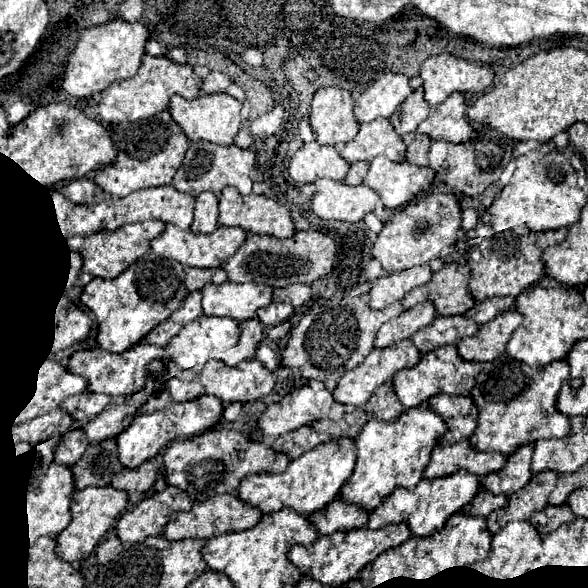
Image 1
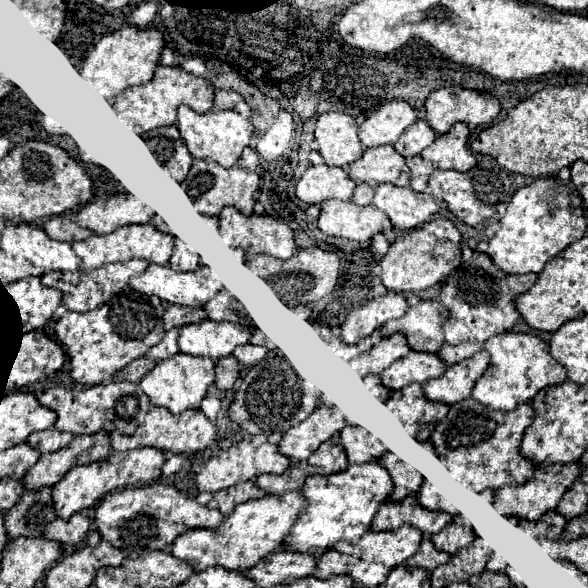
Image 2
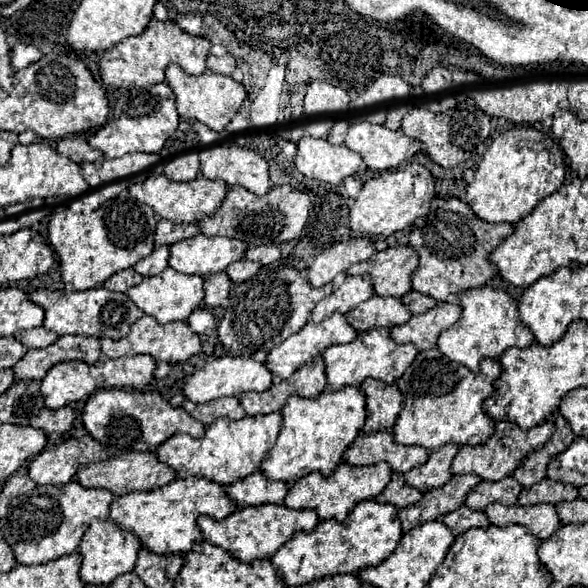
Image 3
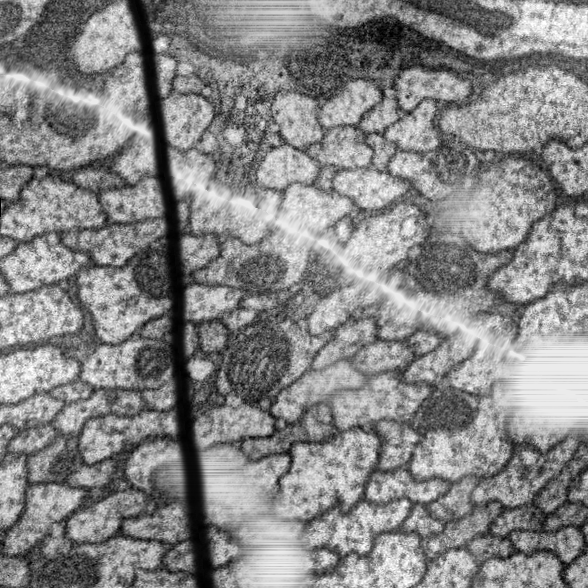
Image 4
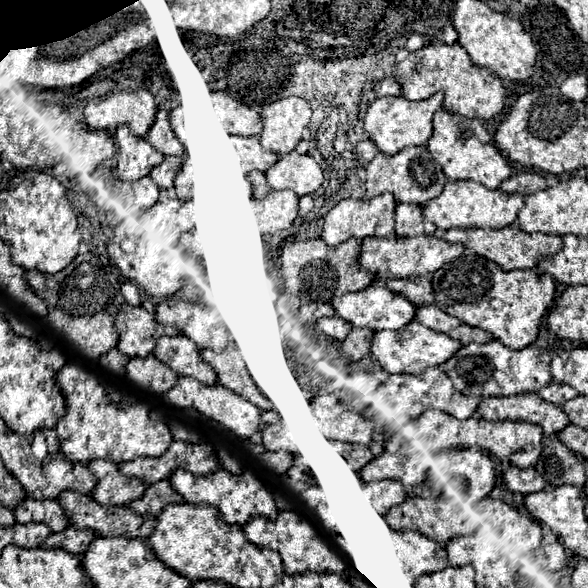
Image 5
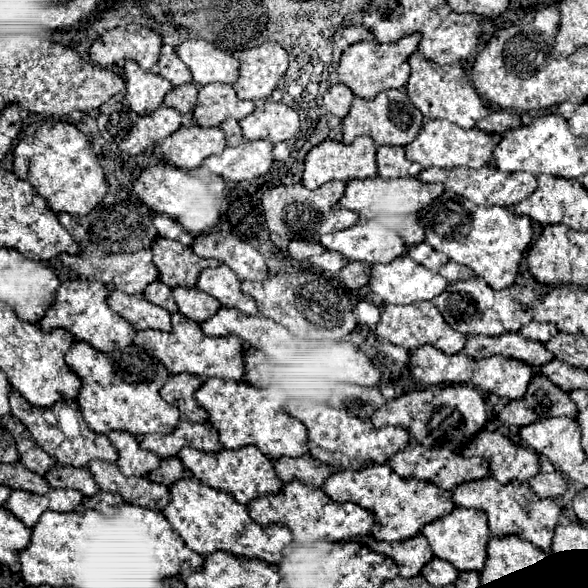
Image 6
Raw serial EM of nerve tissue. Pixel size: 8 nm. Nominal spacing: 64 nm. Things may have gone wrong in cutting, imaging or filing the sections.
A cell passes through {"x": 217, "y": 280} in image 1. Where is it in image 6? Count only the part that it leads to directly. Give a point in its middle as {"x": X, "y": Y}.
{"x": 405, "y": 226}

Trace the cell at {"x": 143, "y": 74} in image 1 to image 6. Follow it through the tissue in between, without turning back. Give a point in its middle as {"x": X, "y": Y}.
{"x": 445, "y": 38}

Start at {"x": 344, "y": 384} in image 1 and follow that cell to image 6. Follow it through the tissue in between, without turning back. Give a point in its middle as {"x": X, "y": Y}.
{"x": 274, "y": 340}

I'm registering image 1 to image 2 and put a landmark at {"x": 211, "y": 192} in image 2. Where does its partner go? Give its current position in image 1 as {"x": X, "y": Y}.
{"x": 213, "y": 173}

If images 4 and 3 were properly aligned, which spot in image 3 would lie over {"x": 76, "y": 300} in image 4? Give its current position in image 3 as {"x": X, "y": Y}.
{"x": 50, "y": 244}

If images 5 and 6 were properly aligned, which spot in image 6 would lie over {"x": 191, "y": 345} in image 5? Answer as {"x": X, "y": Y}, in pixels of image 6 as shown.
{"x": 237, "y": 276}

